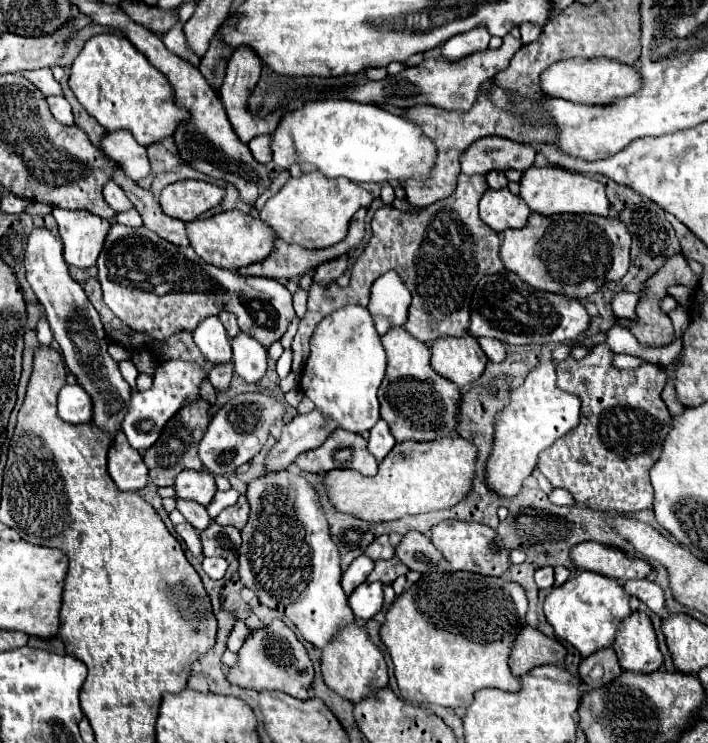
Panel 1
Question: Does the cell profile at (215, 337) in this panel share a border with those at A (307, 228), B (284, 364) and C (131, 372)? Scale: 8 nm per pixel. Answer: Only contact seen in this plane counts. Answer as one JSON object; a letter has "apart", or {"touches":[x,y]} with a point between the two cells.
{"A":"apart","B":"apart","C":"apart"}

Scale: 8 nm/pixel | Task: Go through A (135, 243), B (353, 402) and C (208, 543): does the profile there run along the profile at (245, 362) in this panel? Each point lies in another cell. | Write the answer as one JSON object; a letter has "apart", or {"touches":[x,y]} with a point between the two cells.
{"A":{"touches":[254,338]},"B":"apart","C":"apart"}

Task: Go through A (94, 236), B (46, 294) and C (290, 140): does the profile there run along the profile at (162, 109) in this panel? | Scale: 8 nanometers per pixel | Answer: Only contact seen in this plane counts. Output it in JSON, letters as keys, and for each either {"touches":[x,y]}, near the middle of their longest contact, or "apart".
{"A":"apart","B":"apart","C":"apart"}

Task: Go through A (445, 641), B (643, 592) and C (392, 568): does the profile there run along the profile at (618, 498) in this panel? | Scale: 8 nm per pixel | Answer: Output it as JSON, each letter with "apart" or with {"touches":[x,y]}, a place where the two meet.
{"A":"apart","B":"apart","C":"apart"}

